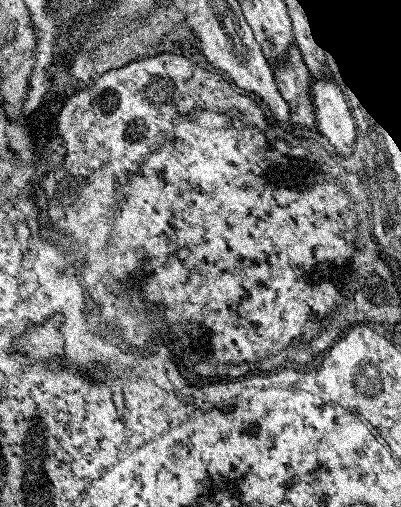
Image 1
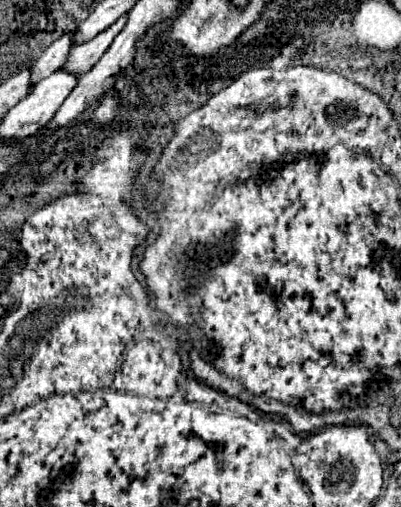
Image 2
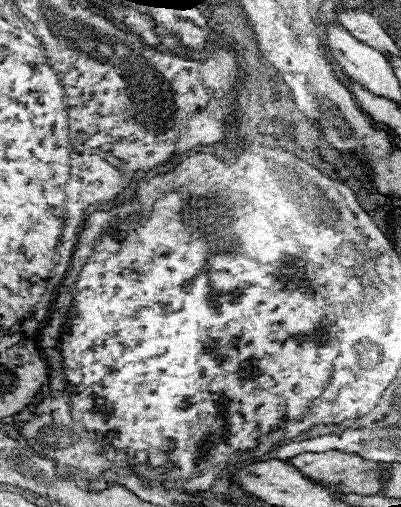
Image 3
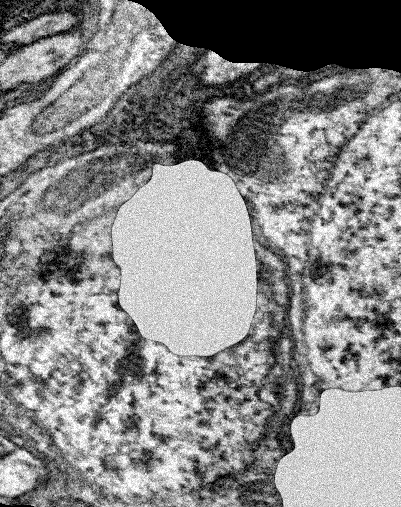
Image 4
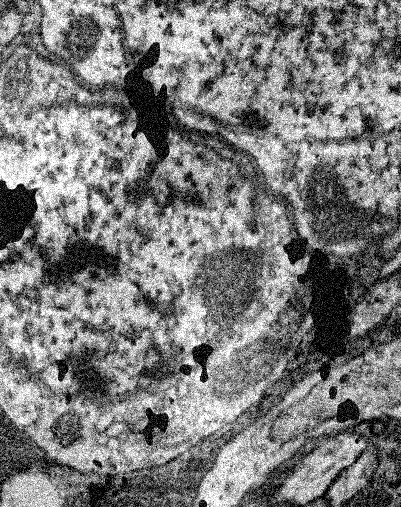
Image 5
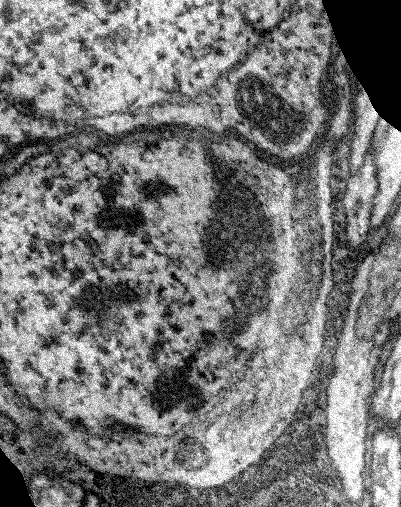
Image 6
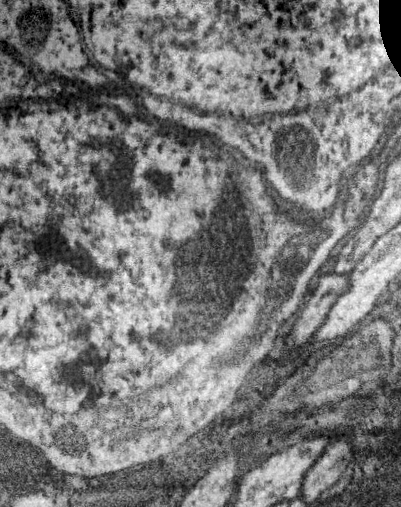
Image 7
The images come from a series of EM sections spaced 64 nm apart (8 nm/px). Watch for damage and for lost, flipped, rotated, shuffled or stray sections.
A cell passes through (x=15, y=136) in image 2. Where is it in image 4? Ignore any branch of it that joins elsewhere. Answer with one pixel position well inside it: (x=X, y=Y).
(x=40, y=60)

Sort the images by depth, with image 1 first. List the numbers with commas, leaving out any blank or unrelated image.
1, 2, 3, 4, 5, 6, 7

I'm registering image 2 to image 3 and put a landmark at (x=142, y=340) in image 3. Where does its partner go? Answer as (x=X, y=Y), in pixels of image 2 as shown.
(x=314, y=332)

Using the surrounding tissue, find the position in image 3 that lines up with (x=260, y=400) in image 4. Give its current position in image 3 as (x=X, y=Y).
(x=74, y=349)

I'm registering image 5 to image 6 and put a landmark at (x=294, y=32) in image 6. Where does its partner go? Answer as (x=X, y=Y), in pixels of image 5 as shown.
(x=395, y=145)

